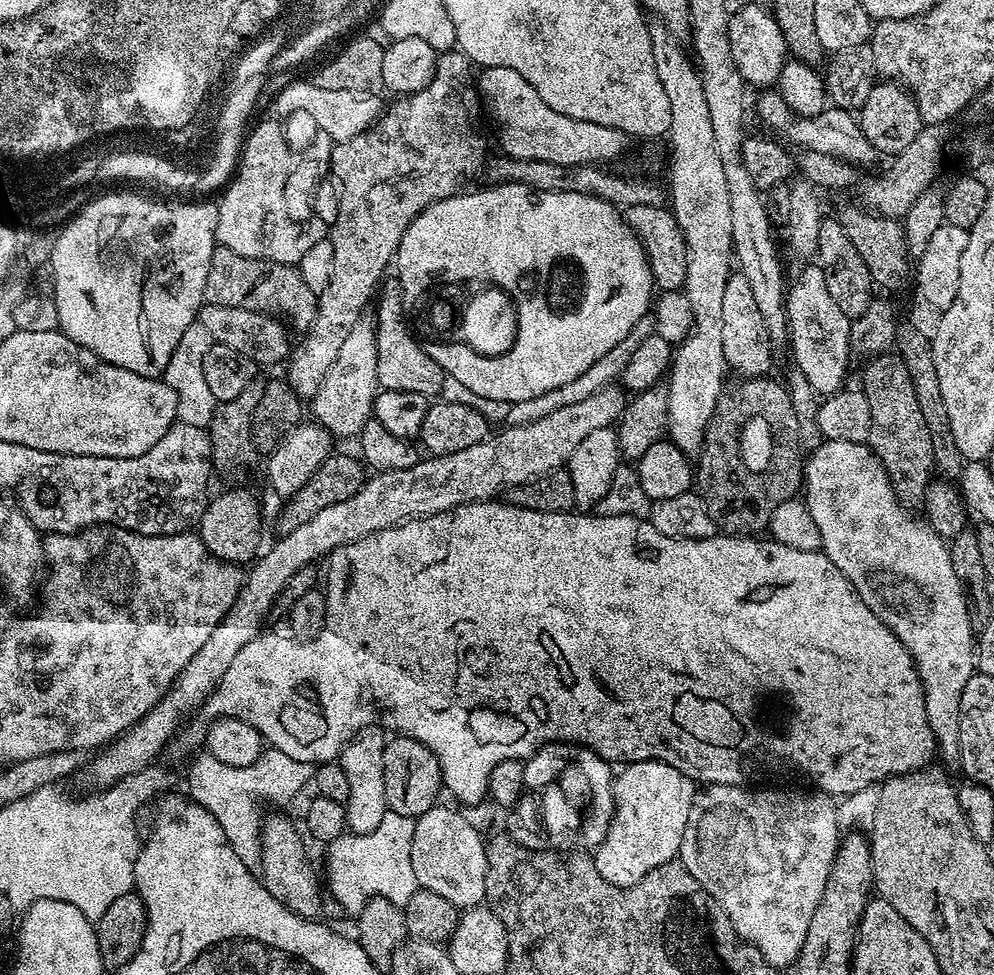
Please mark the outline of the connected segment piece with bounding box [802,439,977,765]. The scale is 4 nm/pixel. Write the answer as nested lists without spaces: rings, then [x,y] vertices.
[[[825,439],[821,447],[814,449],[807,457],[804,465],[802,499],[804,505],[810,510],[810,518],[814,518],[814,526],[818,526],[820,548],[824,555],[830,558],[830,562],[834,562],[834,566],[838,566],[838,570],[842,570],[842,574],[846,574],[846,578],[854,585],[856,593],[862,598],[862,602],[866,602],[866,606],[870,606],[870,610],[874,610],[874,614],[878,614],[878,618],[904,643],[906,650],[910,653],[912,659],[916,661],[916,671],[920,673],[920,681],[924,687],[926,718],[932,727],[932,736],[936,740],[936,747],[939,755],[941,757],[944,755],[945,762],[943,761],[943,763],[945,765],[955,765],[960,758],[960,703],[962,702],[962,692],[966,690],[966,682],[970,682],[970,678],[977,671],[977,633],[974,631],[974,624],[972,628],[974,616],[970,611],[968,596],[964,591],[964,584],[954,572],[954,562],[951,561],[949,545],[935,530],[927,527],[923,519],[917,518],[915,520],[908,513],[911,511],[901,505],[900,500],[896,496],[896,491],[892,488],[890,478],[882,466],[882,462],[877,458],[875,452],[872,451],[868,444],[855,444],[854,442],[838,442],[837,440]]]

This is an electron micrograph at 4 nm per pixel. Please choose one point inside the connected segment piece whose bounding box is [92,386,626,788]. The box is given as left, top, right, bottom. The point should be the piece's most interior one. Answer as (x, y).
(435, 484)

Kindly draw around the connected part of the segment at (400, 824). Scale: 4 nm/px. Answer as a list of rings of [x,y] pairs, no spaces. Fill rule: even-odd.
[[[387,812],[376,830],[366,834],[345,834],[333,840],[336,846],[336,880],[326,880],[331,899],[341,909],[358,914],[368,900],[376,896],[405,905],[418,887],[414,866],[410,866],[410,842],[414,838],[415,819]]]

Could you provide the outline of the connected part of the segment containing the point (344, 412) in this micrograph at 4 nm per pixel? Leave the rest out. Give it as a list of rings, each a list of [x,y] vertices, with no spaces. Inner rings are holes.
[[[362,318],[354,330],[346,334],[346,342],[342,342],[342,350],[338,350],[338,358],[334,358],[334,366],[326,370],[326,378],[322,378],[318,390],[310,398],[315,423],[336,438],[359,437],[364,423],[372,416],[372,403],[379,388],[376,330],[371,319]]]

